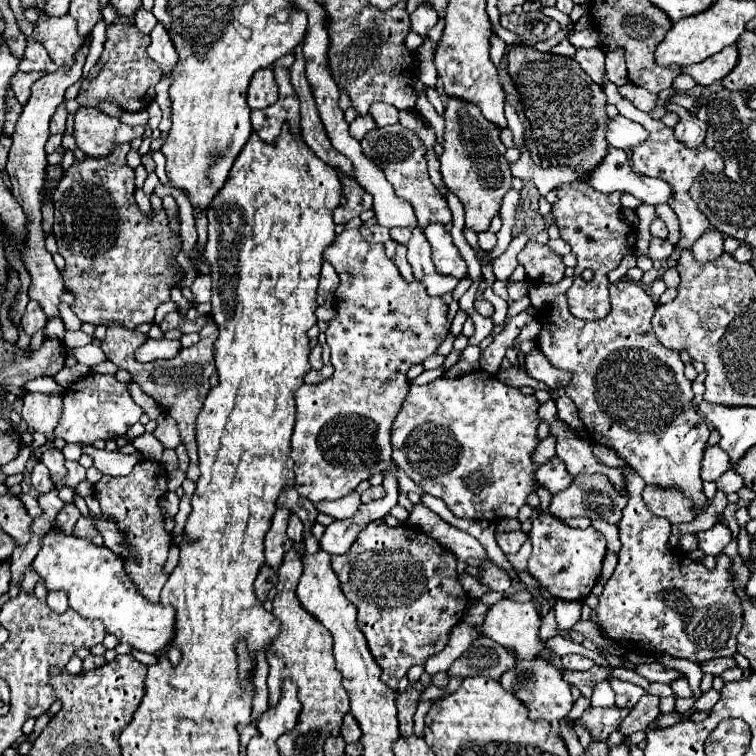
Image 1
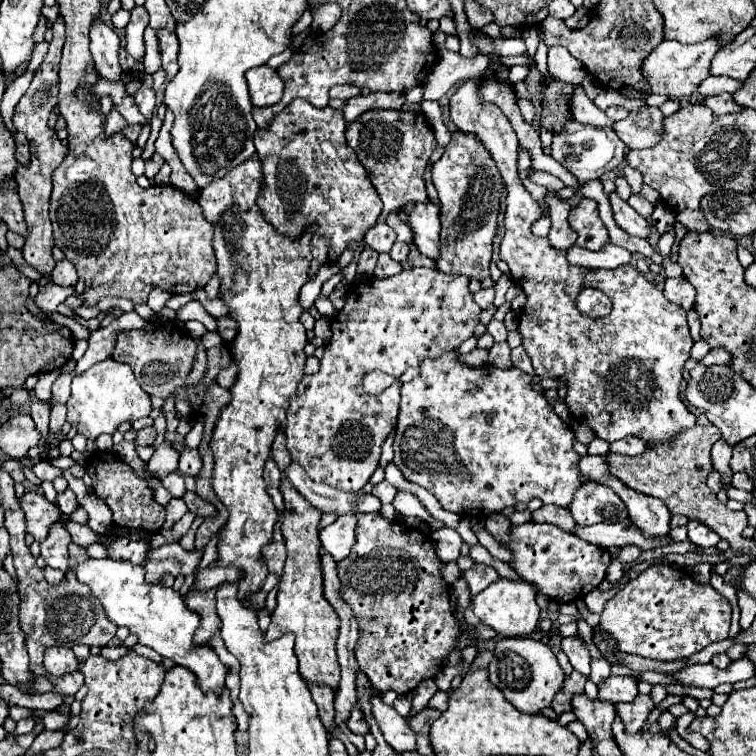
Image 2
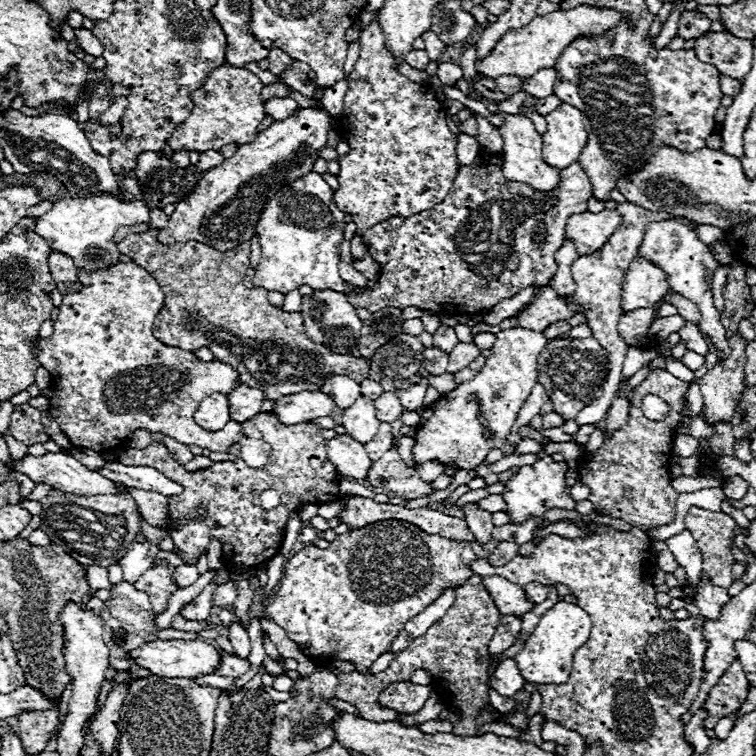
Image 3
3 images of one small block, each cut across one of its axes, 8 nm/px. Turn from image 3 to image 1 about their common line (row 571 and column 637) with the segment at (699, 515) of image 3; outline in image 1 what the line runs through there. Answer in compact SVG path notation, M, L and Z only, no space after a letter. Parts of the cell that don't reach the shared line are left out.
M644 694L640 698L640 702L636 706L630 708L628 716L622 720L620 724L620 732L624 736L638 732L638 730L646 730L650 720L654 720L660 714L660 698L652 696L652 694Z

